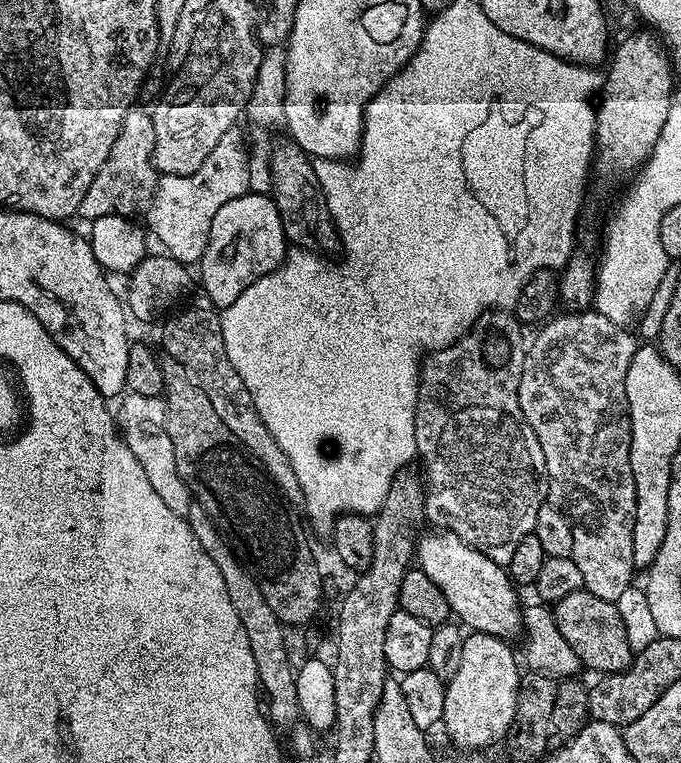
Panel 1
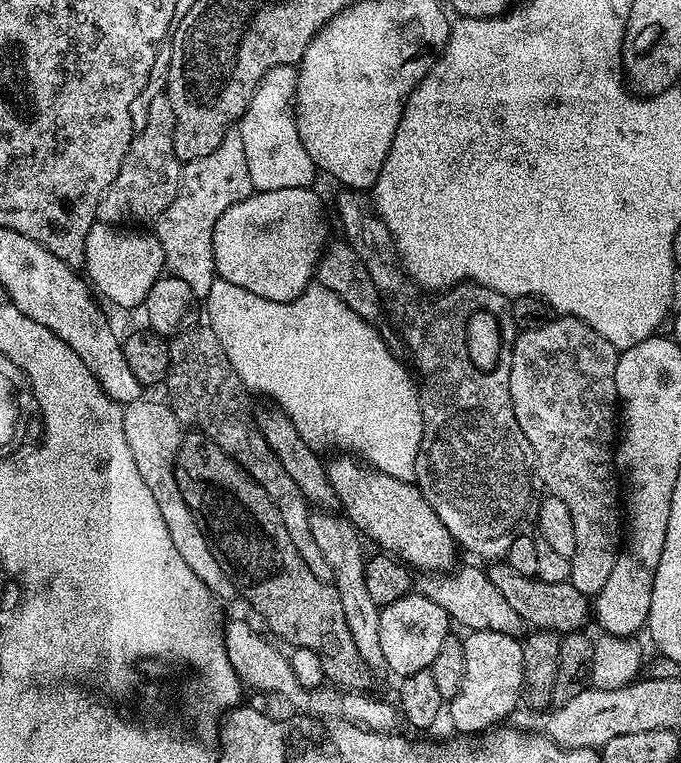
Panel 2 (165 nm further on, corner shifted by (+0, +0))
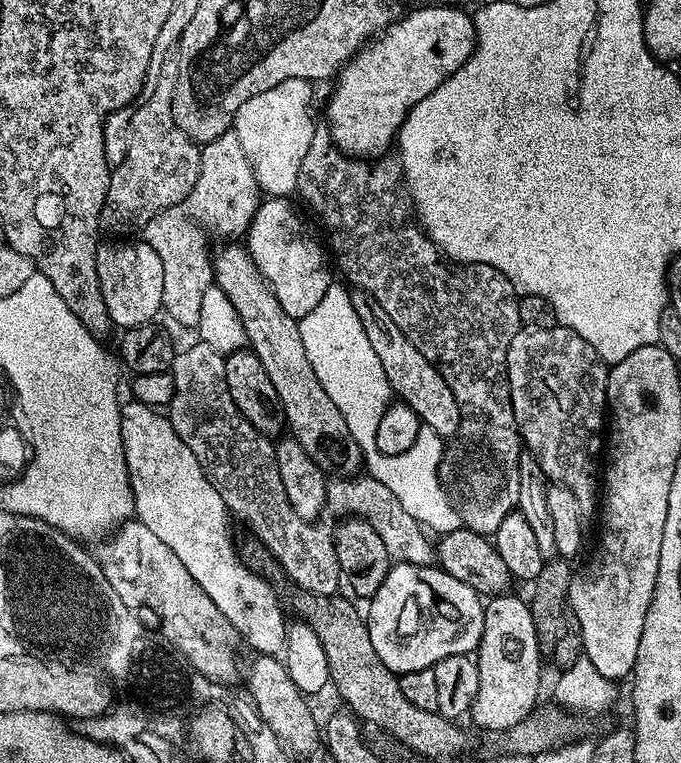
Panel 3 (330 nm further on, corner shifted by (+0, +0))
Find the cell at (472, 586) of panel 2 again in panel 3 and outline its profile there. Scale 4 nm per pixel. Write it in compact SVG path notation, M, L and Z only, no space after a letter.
M367 474L356 479L360 478L352 484L352 496L344 500L344 508L348 511L345 513L374 526L374 530L378 530L378 538L382 538L382 543L386 545L386 550L395 563L431 565L434 560L434 544L429 533L414 518L410 518L410 514L406 514L402 502L390 494L390 486Z

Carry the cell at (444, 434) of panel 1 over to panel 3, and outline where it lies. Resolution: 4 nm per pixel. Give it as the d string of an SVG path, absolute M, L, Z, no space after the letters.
M318 126L310 141L310 150L306 150L306 158L302 158L302 170L298 170L296 192L324 223L328 231L326 244L334 257L335 267L344 271L353 289L368 292L375 298L378 306L390 314L394 326L398 326L398 330L418 346L421 354L438 369L442 378L446 378L446 386L454 390L454 398L458 398L460 407L460 428L444 449L440 481L456 505L461 525L471 532L491 537L498 526L502 526L502 518L517 511L518 502L522 441L516 428L506 366L510 342L514 342L514 334L518 334L522 327L518 318L516 287L506 274L494 270L494 266L458 264L444 255L417 223L412 196L404 181L404 167L395 155L385 154L371 163L364 158L348 156L332 140L327 127Z

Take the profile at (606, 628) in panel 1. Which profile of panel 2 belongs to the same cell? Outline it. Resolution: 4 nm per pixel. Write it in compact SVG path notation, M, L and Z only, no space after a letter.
M496 562L493 568L487 569L488 580L498 586L502 598L514 609L514 614L529 629L543 630L563 634L565 632L579 632L590 620L590 600L578 590L574 590L571 582L542 582L531 576L518 574L507 562Z

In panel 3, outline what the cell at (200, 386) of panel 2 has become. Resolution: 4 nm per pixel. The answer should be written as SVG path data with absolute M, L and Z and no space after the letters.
M198 340L188 349L177 351L171 366L174 398L167 405L166 417L178 437L194 452L214 490L221 495L229 513L241 516L256 534L273 561L297 584L300 592L325 595L324 572L339 573L336 541L323 540L324 532L315 523L298 518L290 506L282 478L278 474L276 449L242 415L226 386L225 353Z

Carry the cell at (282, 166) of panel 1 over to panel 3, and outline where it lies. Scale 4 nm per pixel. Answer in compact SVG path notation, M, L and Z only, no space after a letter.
M359 290L351 293L351 311L358 314L362 334L368 339L368 345L378 354L378 362L382 362L382 370L386 370L386 378L390 382L395 399L401 404L410 406L414 414L418 414L423 427L434 430L442 438L451 438L460 428L460 407L458 398L454 398L454 390L446 386L446 378L426 357L394 326L390 314L378 306L378 302L368 292Z

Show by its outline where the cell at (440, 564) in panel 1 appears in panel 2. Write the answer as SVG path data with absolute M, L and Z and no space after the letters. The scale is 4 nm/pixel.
M336 454L333 456L336 457L332 461L329 459L326 464L330 486L334 490L339 507L341 509L344 507L342 509L343 515L356 527L361 537L368 539L369 536L380 547L377 549L391 554L411 569L424 568L420 570L428 574L436 574L441 570L451 569L457 563L457 561L455 562L456 552L458 553L456 541L452 539L450 530L446 530L446 526L442 526L442 518L438 518L438 514L434 514L434 510L424 500L424 496L415 483L399 480L390 474L379 472L377 468L372 467L367 462L361 462L352 454Z

